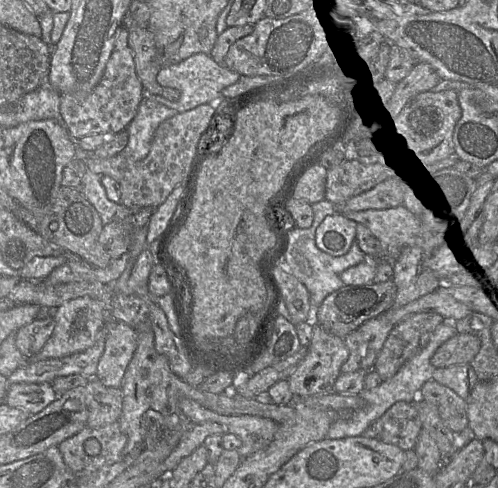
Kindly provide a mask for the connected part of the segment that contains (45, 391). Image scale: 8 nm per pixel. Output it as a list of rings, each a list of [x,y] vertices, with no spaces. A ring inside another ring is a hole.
[[[11,383],[4,403],[34,415],[57,399],[51,383]]]

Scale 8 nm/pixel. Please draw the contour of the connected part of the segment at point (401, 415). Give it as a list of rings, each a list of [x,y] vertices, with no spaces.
[[[399,401],[372,423],[363,435],[407,451],[415,448],[421,430],[421,420],[414,403]]]

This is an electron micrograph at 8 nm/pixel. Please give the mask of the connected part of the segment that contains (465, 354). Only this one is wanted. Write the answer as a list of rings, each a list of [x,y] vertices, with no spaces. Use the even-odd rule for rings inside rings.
[[[469,333],[456,334],[442,344],[431,357],[436,369],[454,365],[469,365],[481,347],[479,337]]]

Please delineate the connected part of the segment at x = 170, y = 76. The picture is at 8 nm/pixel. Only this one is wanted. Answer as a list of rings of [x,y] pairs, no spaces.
[[[197,53],[179,63],[164,66],[157,73],[156,80],[161,87],[178,90],[179,99],[177,101],[169,101],[159,95],[147,96],[147,98],[155,99],[164,106],[176,110],[177,113],[185,112],[202,104],[219,101],[221,91],[236,83],[240,76],[240,74],[229,70],[223,64],[216,63],[210,55]]]

